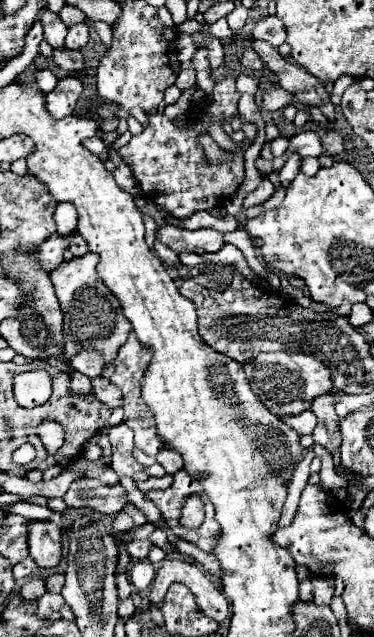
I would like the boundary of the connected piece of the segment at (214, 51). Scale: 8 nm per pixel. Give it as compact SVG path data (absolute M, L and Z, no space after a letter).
M195 32L191 34L197 50L207 50L207 60L211 64L211 70L217 70L221 64L223 64L223 46L221 42L215 38L215 36L209 36L209 34L203 34L203 32Z

